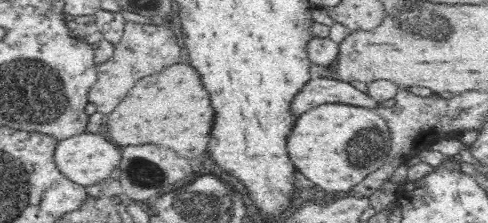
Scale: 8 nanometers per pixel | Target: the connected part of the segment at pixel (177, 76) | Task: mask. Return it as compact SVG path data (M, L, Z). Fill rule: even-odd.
M174 64L160 74L136 82L128 96L108 115L105 136L120 148L150 144L174 150L173 154L180 154L185 159L196 158L206 150L212 122L214 112L198 72L188 64Z

